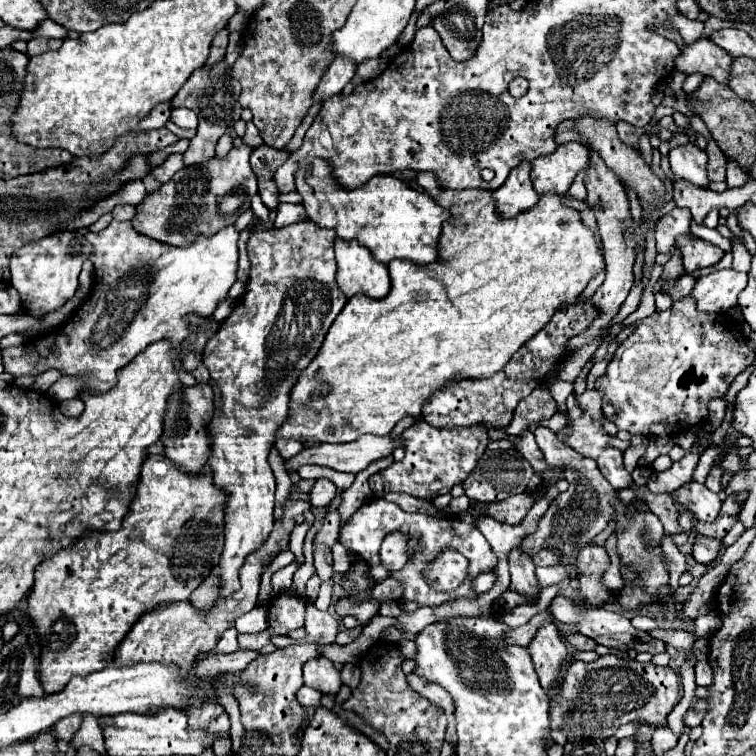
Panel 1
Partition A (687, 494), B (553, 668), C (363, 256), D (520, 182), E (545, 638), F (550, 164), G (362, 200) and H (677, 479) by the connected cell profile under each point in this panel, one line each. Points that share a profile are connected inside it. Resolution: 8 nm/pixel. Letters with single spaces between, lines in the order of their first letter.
A
B E
C
D
F
G
H

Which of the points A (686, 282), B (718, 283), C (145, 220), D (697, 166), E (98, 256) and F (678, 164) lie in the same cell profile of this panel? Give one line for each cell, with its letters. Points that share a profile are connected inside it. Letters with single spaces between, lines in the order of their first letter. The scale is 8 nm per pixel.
A
B
C
D F
E

